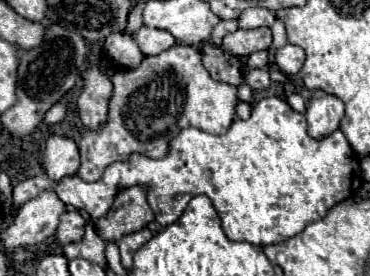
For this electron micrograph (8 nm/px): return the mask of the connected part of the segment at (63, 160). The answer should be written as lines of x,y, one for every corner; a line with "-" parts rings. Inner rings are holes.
50,136
46,140
46,152
44,152
44,170
48,178
64,178
68,174
76,174
80,168
80,156
78,146
74,148
72,138
62,136

